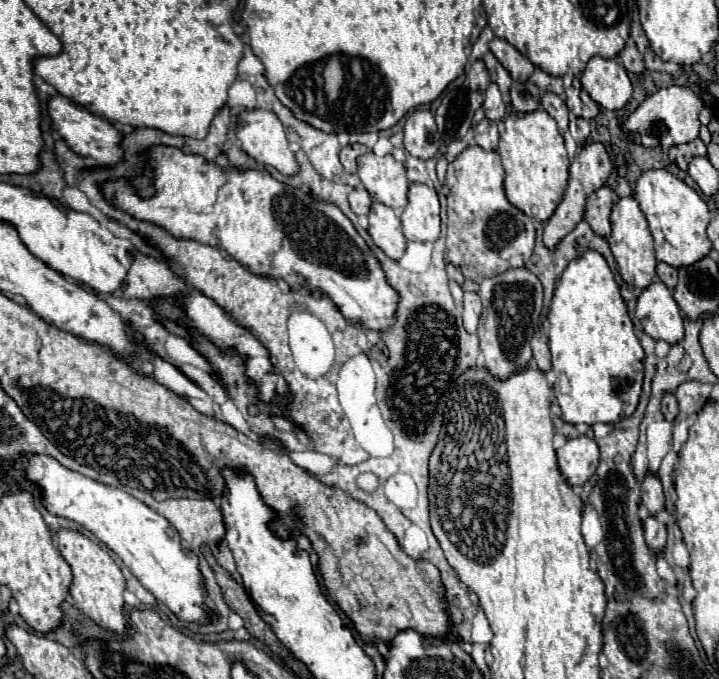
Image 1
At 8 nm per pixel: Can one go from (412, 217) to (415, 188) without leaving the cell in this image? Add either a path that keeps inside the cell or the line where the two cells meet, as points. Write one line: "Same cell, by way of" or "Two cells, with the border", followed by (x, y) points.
Same cell, by way of (418, 202)

